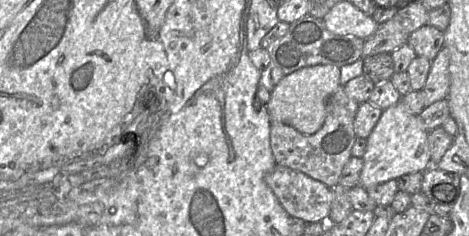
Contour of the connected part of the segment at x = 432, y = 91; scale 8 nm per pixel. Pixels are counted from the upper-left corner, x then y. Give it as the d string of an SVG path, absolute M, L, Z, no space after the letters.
M444 46L431 62L430 72L423 88L424 107L447 99L450 87L449 61L449 50Z

